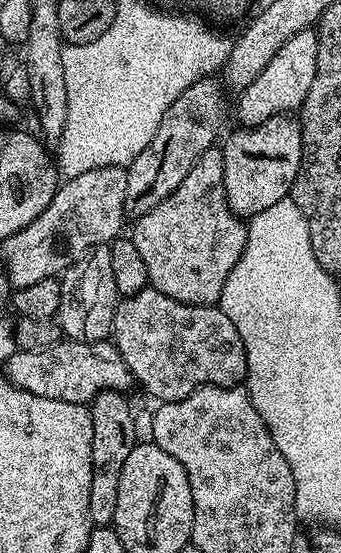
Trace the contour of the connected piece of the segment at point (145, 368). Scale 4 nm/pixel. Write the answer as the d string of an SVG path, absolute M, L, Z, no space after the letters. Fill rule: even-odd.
M149 285L140 293L127 295L119 302L114 314L114 320L112 321L112 342L114 348L120 353L120 357L124 357L124 365L131 371L135 384L139 388L142 386L154 398L154 401L175 403L191 395L197 387L237 387L246 377L246 350L244 349L244 341L240 341L240 333L236 333L236 325L232 325L232 321L228 321L228 317L224 317L221 307L217 305L201 307L191 303L181 303L164 293L160 293L155 287Z

